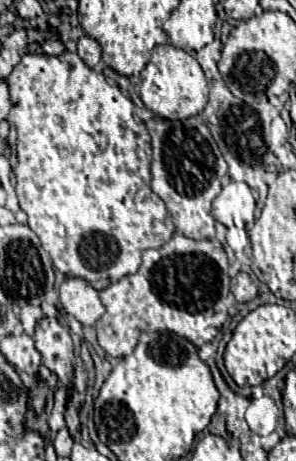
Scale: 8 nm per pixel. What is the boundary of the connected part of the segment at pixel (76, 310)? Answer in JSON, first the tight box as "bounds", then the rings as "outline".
{"bounds":[59,278,105,326],"outline":[[[65,278],[59,288],[59,298],[65,312],[77,318],[83,326],[93,326],[105,312],[99,292],[81,278]]]}

